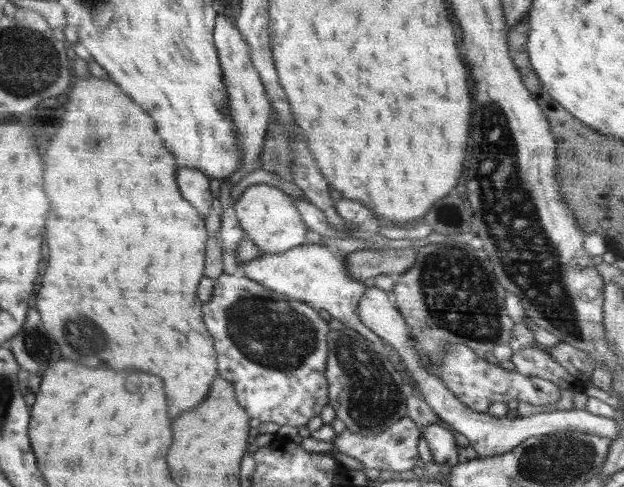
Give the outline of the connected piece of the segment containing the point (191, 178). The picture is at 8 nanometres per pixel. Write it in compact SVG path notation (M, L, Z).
M177 166L177 184L181 190L181 196L189 200L189 204L199 212L200 217L209 215L214 196L211 194L209 178L204 172L188 167Z

